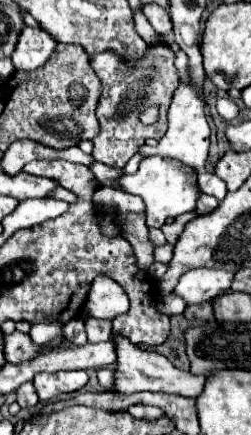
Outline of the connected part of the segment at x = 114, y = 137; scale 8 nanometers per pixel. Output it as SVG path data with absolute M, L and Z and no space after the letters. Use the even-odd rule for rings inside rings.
M155 45L147 49L147 59L139 59L137 63L125 63L125 59L117 59L111 53L101 53L91 59L91 67L101 81L101 97L97 105L99 133L93 137L93 157L105 165L123 169L127 161L139 151L145 139L161 139L167 131L167 111L173 99L175 89L179 87L179 77L175 71L175 55L165 45ZM149 103L159 103L161 117L155 125L143 125L137 115L141 107L149 107Z

